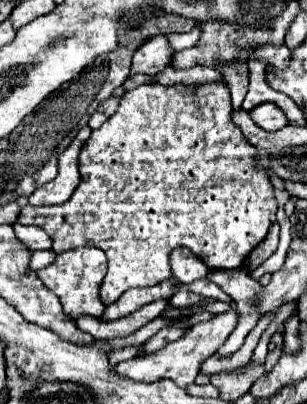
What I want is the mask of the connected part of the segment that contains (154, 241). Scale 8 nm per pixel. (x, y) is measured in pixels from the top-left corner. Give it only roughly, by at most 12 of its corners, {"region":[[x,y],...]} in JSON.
{"region":[[145,84],[93,130],[53,252],[105,306],[187,246],[241,268],[275,222],[227,86]]}

